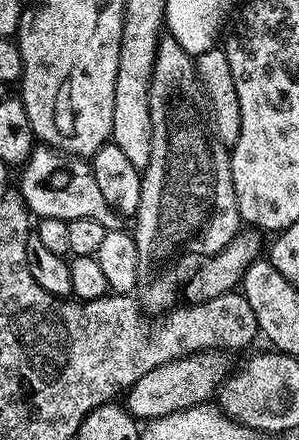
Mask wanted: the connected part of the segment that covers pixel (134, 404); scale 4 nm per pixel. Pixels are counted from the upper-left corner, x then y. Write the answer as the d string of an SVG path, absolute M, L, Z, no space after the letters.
M223 351L191 353L161 367L153 367L146 375L141 375L132 383L125 394L125 408L132 417L146 423L159 417L181 413L189 407L208 404L216 396L217 390L232 372L233 365L227 362L228 354Z

